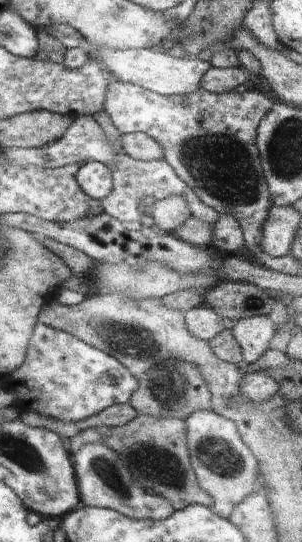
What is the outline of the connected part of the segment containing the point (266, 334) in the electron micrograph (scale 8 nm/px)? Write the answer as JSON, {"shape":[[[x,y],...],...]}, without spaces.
{"shape":[[[253,316],[241,319],[231,327],[235,341],[243,353],[243,364],[255,363],[269,347],[273,347],[277,335],[274,316]]]}

